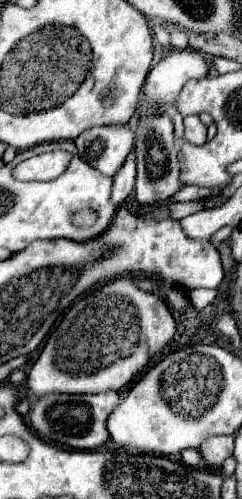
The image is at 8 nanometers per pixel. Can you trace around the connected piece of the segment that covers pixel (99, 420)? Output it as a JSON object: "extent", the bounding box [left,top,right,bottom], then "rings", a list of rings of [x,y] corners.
{"extent":[30,391,120,449],"rings":[[[104,391],[96,395],[62,395],[52,393],[42,399],[38,399],[30,409],[30,423],[32,429],[48,437],[50,443],[56,443],[66,449],[96,449],[108,441],[106,431],[106,419],[114,411],[114,407],[120,403],[120,395],[116,391]]]}

